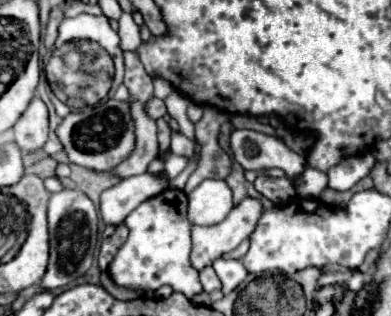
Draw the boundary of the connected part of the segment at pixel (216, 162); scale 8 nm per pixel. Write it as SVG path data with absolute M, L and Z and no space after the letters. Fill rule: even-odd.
M206 105L204 117L200 119L198 131L196 131L196 137L200 135L200 161L185 185L184 190L187 194L204 179L226 179L232 169L230 157L218 145L218 129L220 129L220 109ZM202 125L204 125L204 131L202 131Z

